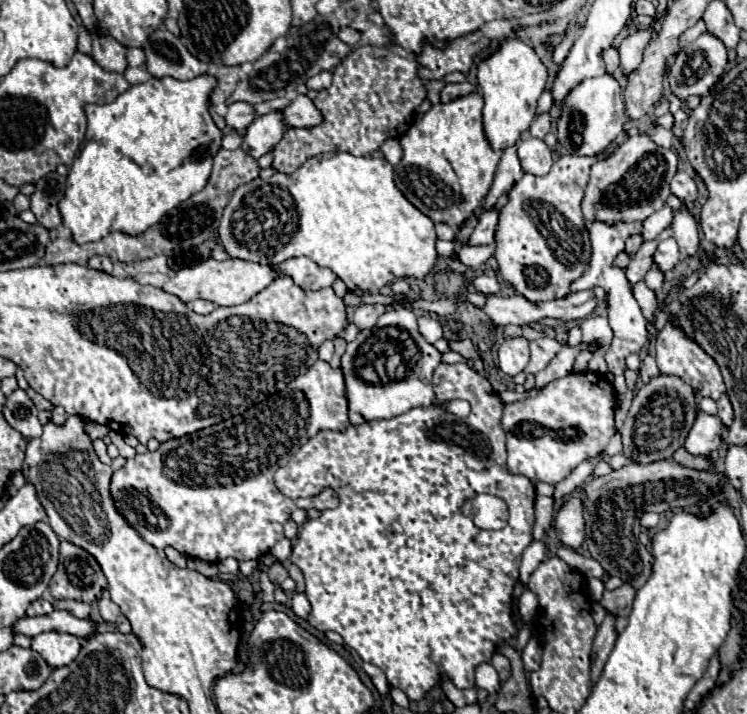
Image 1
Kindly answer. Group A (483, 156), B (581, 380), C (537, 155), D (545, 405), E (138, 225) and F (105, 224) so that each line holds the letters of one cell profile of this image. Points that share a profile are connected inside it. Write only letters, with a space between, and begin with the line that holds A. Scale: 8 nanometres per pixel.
A
B D
C
E F

